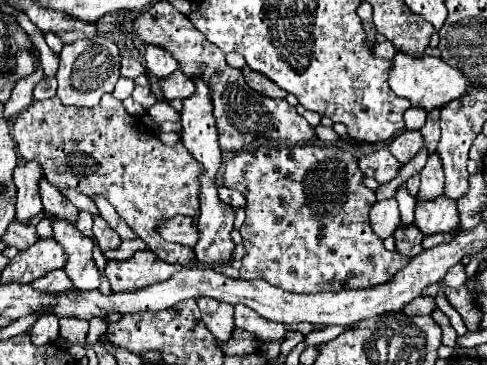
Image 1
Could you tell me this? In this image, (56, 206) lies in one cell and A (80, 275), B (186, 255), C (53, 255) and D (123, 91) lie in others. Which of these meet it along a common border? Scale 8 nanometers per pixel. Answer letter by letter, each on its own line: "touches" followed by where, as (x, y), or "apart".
A: touches (60, 218)
B: touches (52, 183)
C: apart
D: apart

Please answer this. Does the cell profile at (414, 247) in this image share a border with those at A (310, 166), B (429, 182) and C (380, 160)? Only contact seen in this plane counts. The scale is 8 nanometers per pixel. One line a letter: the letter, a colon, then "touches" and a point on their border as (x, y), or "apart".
A: touches (402, 254)
B: apart
C: apart

